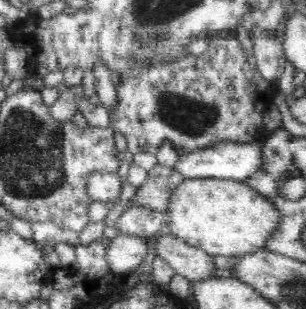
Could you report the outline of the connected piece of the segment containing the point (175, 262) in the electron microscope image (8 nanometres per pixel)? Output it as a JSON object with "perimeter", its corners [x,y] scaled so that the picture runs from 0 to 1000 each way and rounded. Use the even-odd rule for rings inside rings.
{"perimeter":[[[523,761],[513,773],[503,822],[556,854],[572,887],[601,893],[631,916],[709,900],[709,867],[696,832],[650,799],[611,793],[601,780],[562,761]]]}

